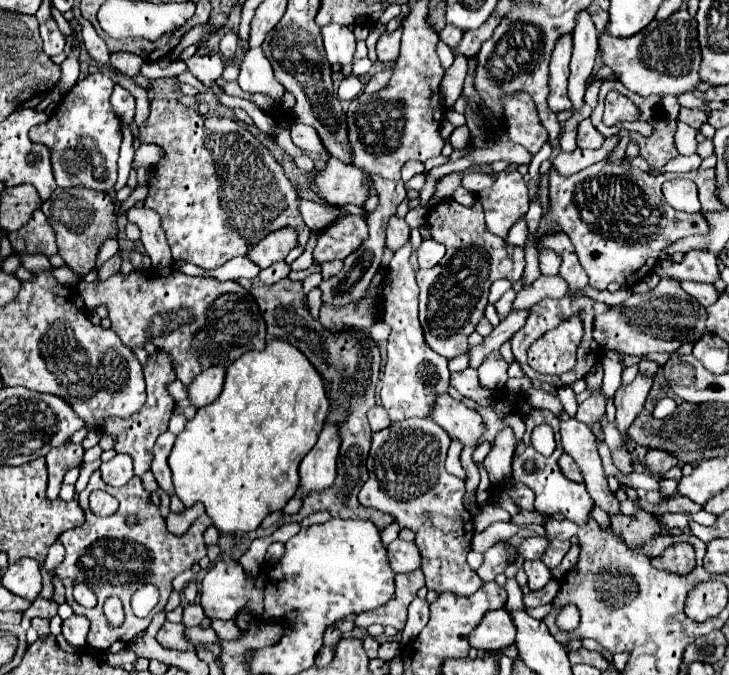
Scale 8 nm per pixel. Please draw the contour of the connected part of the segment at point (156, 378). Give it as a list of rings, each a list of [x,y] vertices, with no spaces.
[[[158,350],[155,354],[147,356],[147,362],[143,364],[143,374],[145,374],[145,382],[147,382],[147,402],[145,402],[145,406],[139,412],[135,412],[133,416],[123,418],[123,420],[121,418],[111,418],[111,420],[107,418],[105,420],[105,430],[101,426],[101,432],[111,434],[115,438],[113,450],[119,452],[119,454],[121,452],[129,454],[133,458],[133,468],[135,468],[137,476],[143,476],[143,472],[147,472],[151,468],[153,444],[155,444],[157,436],[167,430],[169,418],[173,414],[173,408],[175,408],[175,400],[167,392],[167,384],[177,378],[175,372],[173,372],[171,356],[165,350]]]

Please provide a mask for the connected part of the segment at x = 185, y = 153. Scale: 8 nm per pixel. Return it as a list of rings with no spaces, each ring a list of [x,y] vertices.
[[[153,98],[149,100],[149,118],[139,126],[137,138],[143,144],[157,144],[165,152],[165,156],[155,164],[155,170],[151,166],[145,206],[161,216],[161,226],[167,234],[173,260],[185,260],[199,268],[213,270],[235,256],[245,256],[255,242],[269,232],[291,226],[297,232],[309,234],[309,228],[299,214],[299,198],[295,188],[285,178],[279,162],[243,122],[237,124],[235,120],[217,116],[205,118],[179,100]]]

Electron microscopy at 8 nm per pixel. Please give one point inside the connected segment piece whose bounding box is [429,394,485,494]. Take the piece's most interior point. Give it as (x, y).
(465, 424)

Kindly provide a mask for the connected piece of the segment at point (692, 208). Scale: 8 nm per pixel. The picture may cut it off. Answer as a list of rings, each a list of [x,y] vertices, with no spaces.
[[[675,178],[675,180],[667,180],[663,184],[663,194],[665,200],[681,212],[689,212],[689,214],[701,214],[701,204],[697,200],[697,186],[691,180],[685,178]]]

